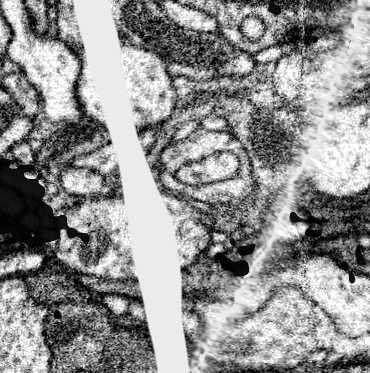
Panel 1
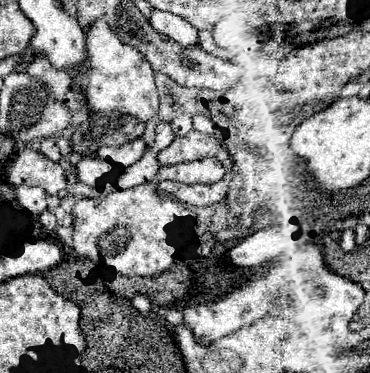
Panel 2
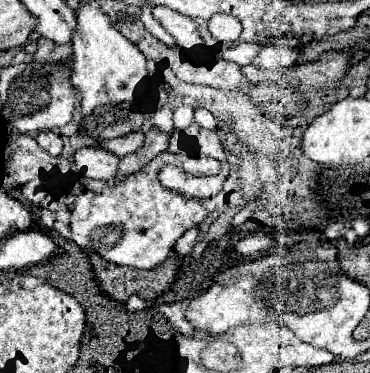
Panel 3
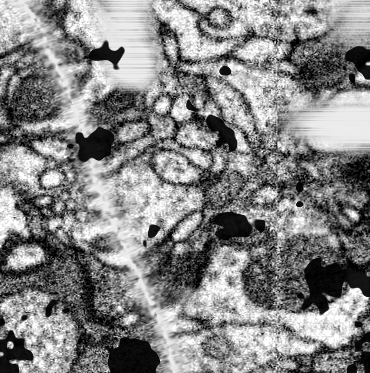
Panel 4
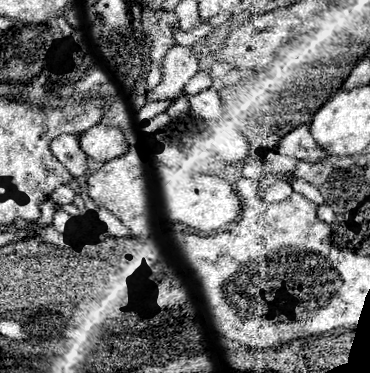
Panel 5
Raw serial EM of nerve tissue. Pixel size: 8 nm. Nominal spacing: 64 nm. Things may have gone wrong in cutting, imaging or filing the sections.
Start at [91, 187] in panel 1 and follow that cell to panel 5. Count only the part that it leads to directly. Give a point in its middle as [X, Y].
[103, 143]

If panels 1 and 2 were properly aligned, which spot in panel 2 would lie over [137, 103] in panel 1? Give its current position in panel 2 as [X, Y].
[129, 105]

